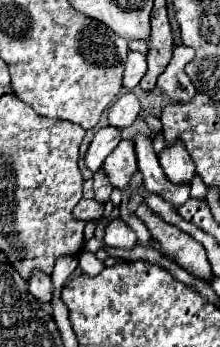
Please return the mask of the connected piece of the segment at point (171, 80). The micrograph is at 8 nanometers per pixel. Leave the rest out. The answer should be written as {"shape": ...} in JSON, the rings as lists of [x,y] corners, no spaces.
{"shape":[[[188,46],[174,48],[172,60],[168,62],[166,70],[158,76],[158,88],[164,90],[172,100],[190,102],[192,94],[196,94],[190,78],[184,72],[184,66],[194,58],[194,50]]]}

